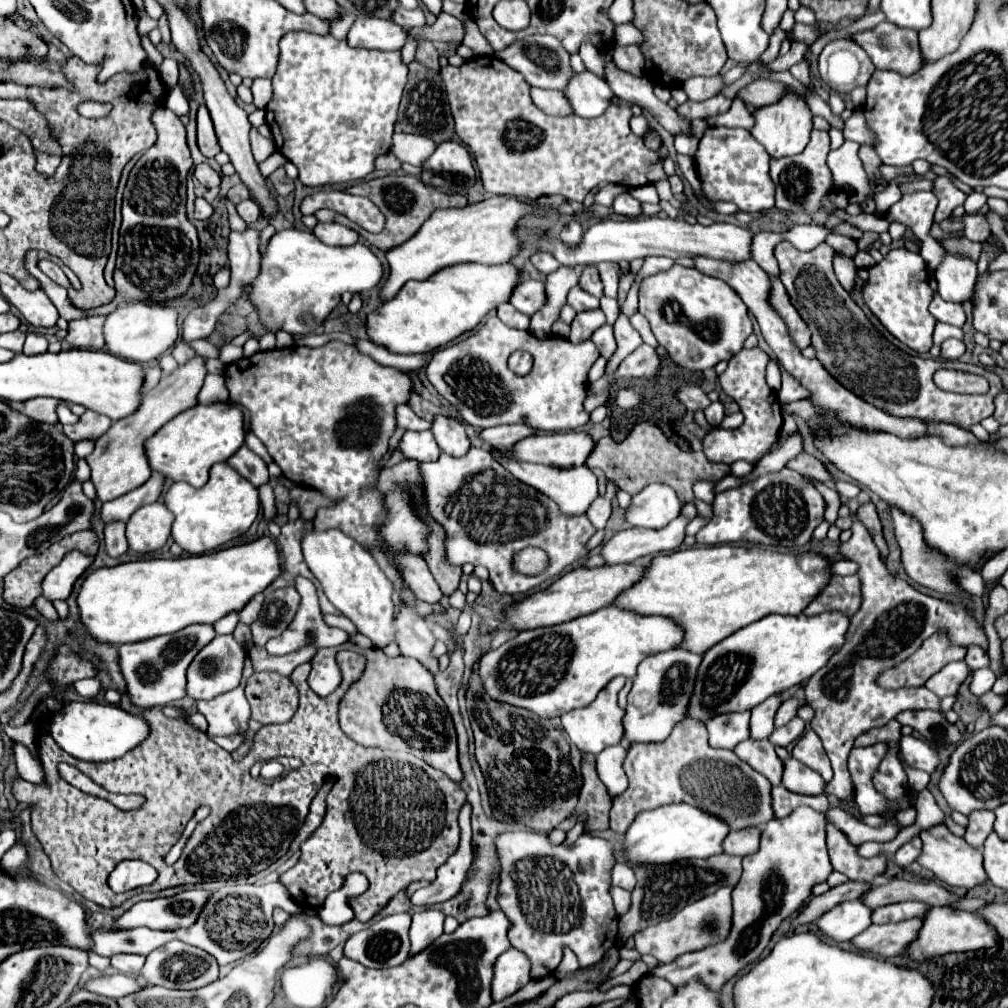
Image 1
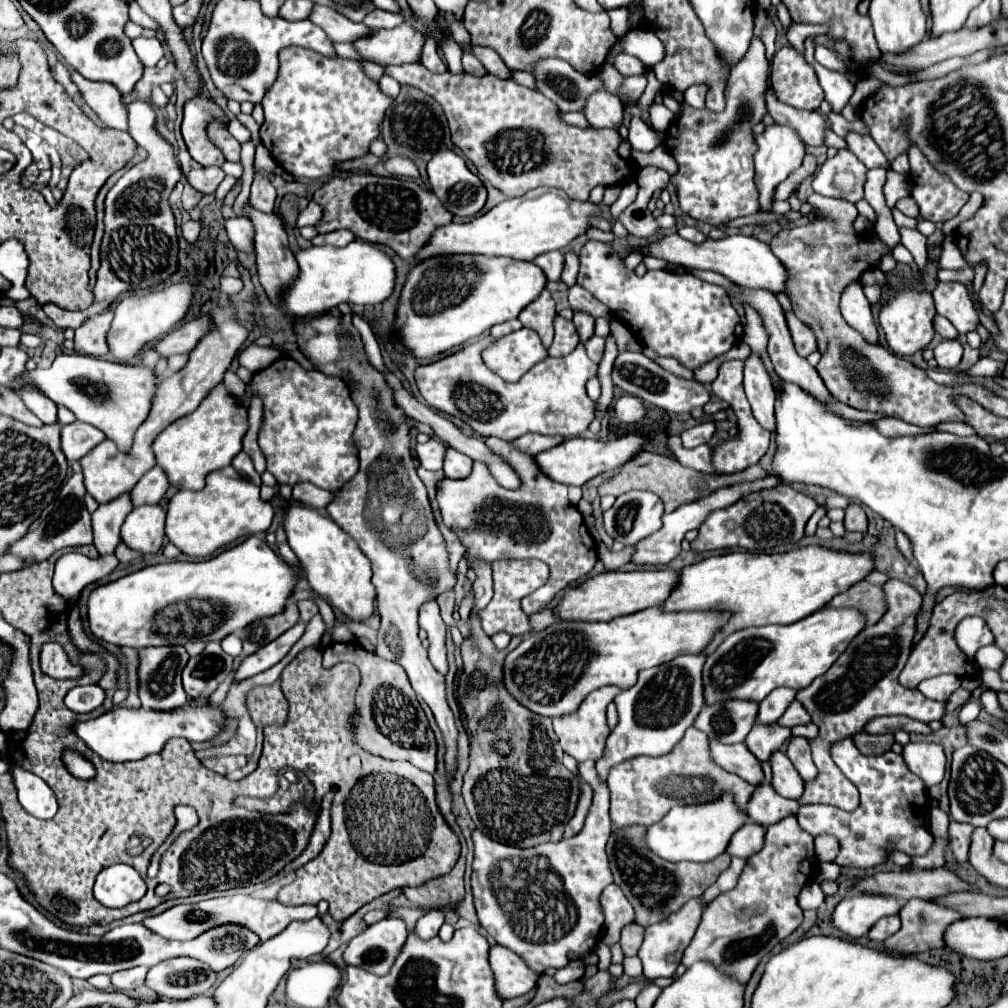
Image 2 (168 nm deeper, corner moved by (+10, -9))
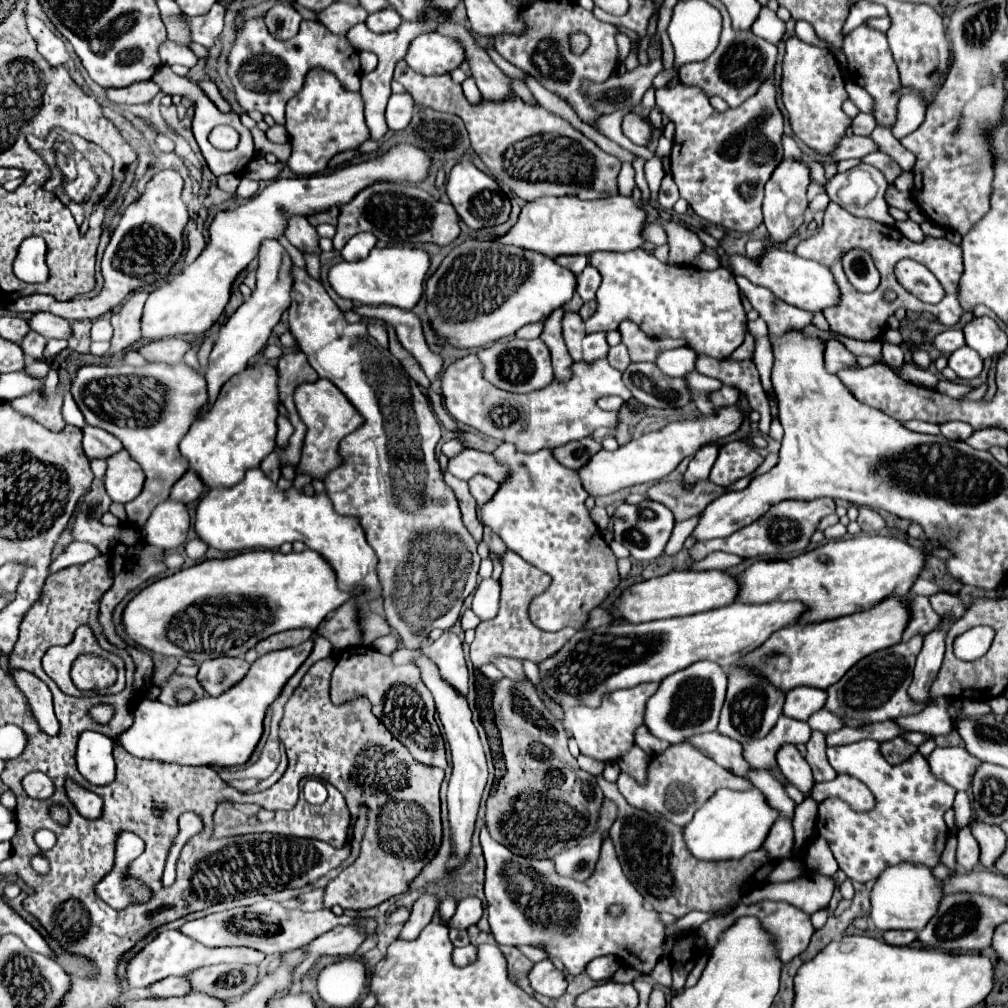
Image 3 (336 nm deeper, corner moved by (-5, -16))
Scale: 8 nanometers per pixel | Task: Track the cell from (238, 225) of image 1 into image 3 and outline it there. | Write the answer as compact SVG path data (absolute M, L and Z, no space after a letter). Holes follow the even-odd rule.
M242 178L240 186L236 190L236 196L238 198L252 198L256 192L258 192L258 182L252 182L248 178Z

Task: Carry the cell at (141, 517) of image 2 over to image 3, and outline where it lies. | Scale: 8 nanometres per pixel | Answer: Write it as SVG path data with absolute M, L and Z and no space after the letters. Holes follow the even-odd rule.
M164 500L154 508L140 534L144 542L168 552L176 550L186 542L188 530L190 530L190 516L184 504Z

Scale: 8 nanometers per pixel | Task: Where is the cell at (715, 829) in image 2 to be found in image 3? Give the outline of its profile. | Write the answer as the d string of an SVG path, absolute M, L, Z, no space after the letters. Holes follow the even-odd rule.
M718 790L708 804L704 804L682 830L686 848L696 856L698 860L734 860L742 858L748 852L758 850L772 824L776 822L778 812L770 808L762 796L760 790Z

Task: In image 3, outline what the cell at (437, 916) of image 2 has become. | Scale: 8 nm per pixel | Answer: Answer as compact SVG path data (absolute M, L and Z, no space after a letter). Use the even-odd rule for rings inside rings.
M468 896L468 898L464 898L464 900L458 902L456 914L448 922L448 928L466 930L468 926L476 924L480 920L480 916L482 916L482 902L476 896Z

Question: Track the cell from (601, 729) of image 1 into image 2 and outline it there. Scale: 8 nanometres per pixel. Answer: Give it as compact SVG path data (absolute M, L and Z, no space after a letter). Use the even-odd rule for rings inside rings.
M601 687L595 689L593 693L589 693L589 697L585 697L585 701L579 705L579 709L575 713L569 715L561 715L561 717L553 717L553 729L559 737L559 743L563 747L565 753L569 753L571 757L575 757L577 761L587 761L593 759L597 761L605 749L605 741L611 733L611 729L607 727L607 705L615 699L615 695L621 693L619 687Z

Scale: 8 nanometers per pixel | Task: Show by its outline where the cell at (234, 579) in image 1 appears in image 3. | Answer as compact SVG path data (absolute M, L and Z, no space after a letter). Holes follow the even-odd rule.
M248 550L226 560L204 560L192 568L156 580L128 602L122 612L122 624L126 634L144 650L176 658L188 656L192 660L204 662L216 656L244 656L260 640L276 632L292 628L316 630L326 614L342 606L348 598L352 598L352 594L338 590L330 564L312 550L304 550L300 554Z

